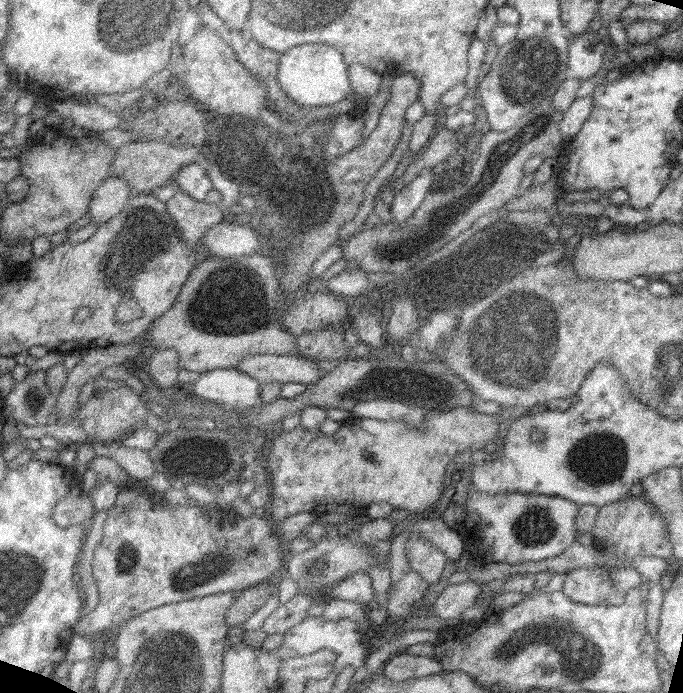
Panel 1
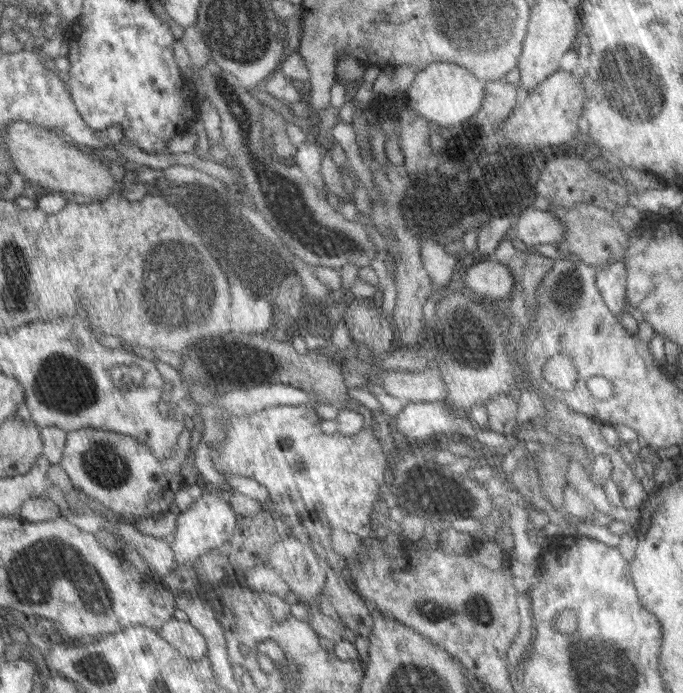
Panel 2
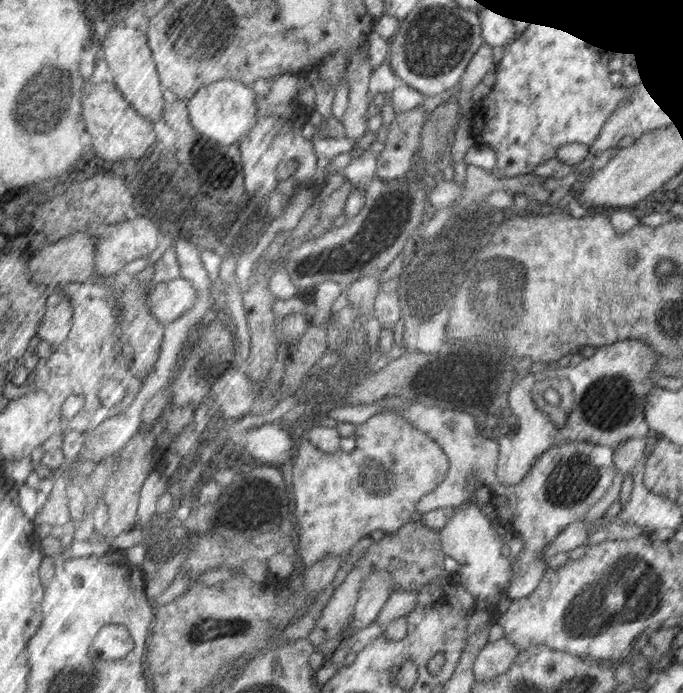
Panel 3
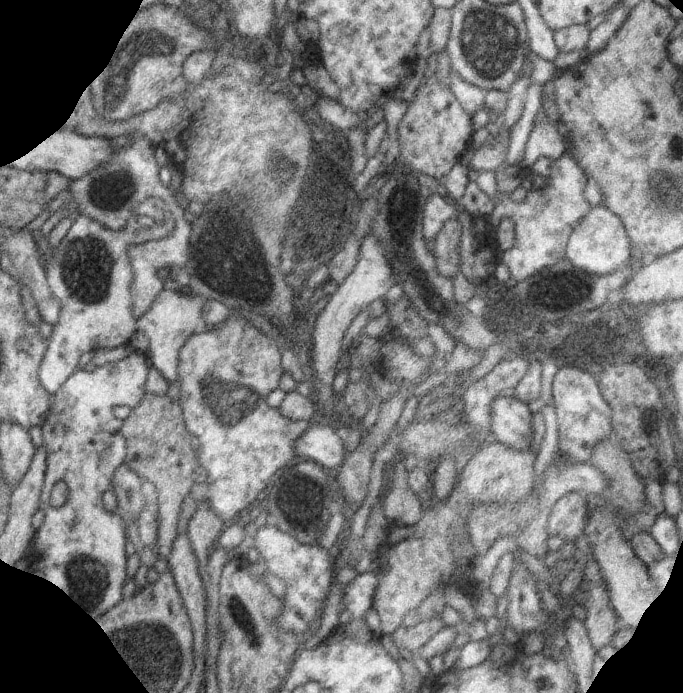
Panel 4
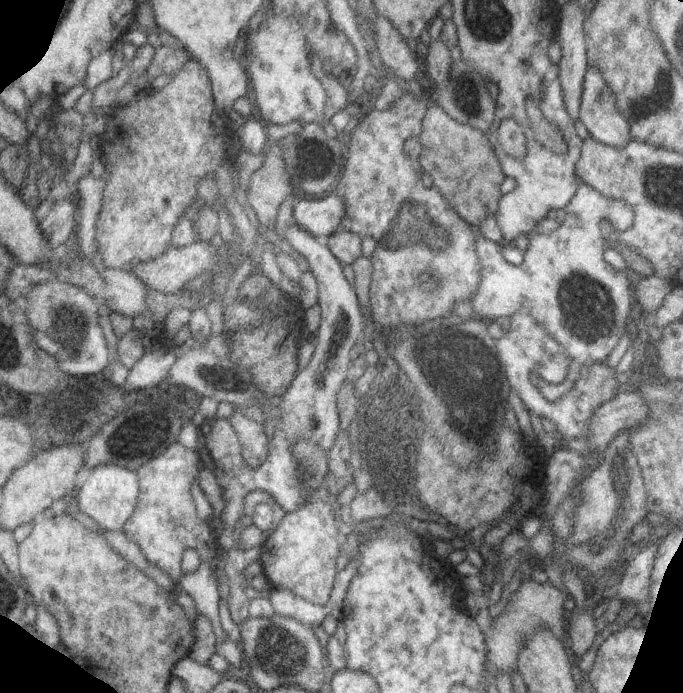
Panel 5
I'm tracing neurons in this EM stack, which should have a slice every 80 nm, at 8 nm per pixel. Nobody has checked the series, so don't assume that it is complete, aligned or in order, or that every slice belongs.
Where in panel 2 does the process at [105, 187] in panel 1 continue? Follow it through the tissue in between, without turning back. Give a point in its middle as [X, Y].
[611, 278]

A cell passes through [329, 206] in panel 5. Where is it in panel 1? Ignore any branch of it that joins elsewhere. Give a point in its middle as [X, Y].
[231, 388]

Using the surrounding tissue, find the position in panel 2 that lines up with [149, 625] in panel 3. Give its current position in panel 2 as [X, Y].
[528, 607]

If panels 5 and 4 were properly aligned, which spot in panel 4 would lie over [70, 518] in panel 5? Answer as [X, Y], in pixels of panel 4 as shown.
[643, 237]

